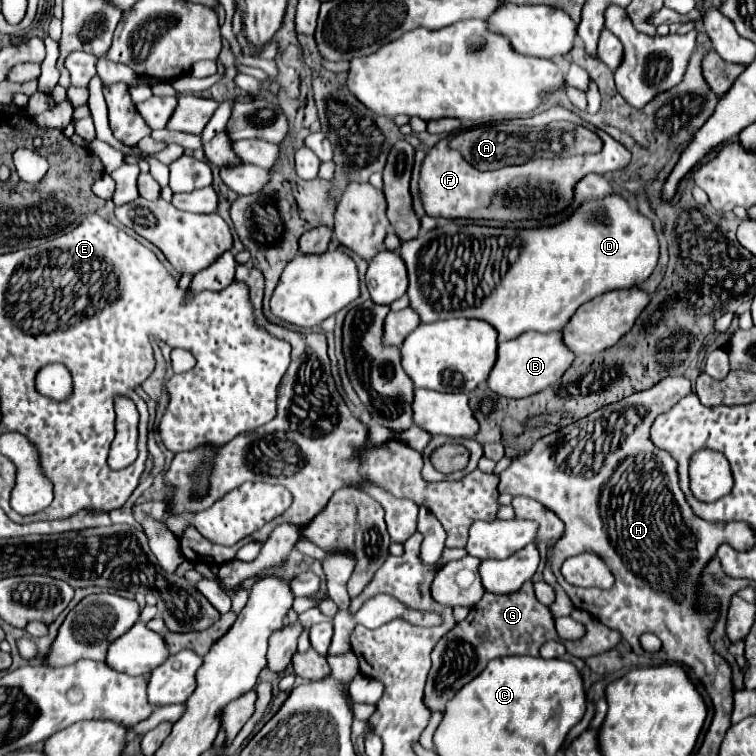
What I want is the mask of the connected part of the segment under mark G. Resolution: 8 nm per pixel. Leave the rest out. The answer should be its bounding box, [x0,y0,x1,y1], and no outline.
[425,581,561,711]

